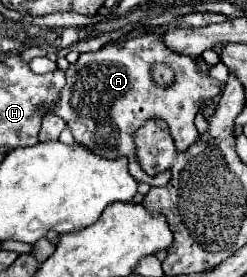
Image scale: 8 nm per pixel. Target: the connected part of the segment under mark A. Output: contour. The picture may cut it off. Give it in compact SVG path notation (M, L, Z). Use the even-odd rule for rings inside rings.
M148 33L128 41L114 41L94 53L80 55L80 59L66 71L66 87L62 89L62 97L54 113L72 129L76 143L84 143L94 153L108 159L126 155L130 159L130 173L136 181L160 187L170 181L170 171L148 177L148 173L140 169L134 153L134 133L144 125L144 121L160 119L168 125L176 149L186 151L200 139L194 119L202 101L214 99L220 91L222 83L200 73L192 57L172 53L164 47L158 35ZM154 63L162 63L174 71L174 81L168 87L160 87L152 81Z

